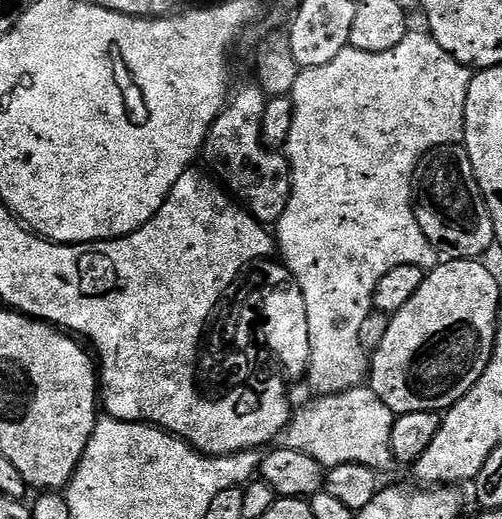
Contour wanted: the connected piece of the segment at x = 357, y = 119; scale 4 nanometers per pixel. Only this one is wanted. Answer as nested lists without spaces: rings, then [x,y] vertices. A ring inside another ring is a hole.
[[[410,32],[390,52],[362,52],[346,49],[338,52],[330,64],[322,64],[318,68],[301,69],[294,80],[294,88],[290,95],[294,104],[294,124],[290,127],[288,142],[283,153],[288,159],[288,167],[292,169],[292,191],[286,204],[286,212],[274,224],[274,237],[278,254],[285,263],[291,264],[293,278],[297,279],[306,300],[306,316],[310,324],[310,344],[312,345],[312,364],[310,379],[320,392],[339,392],[353,390],[365,381],[370,370],[370,358],[358,340],[358,332],[362,329],[362,320],[373,313],[372,293],[378,288],[378,280],[390,272],[390,268],[398,268],[398,264],[414,264],[425,272],[438,264],[438,251],[426,240],[422,228],[416,219],[412,207],[412,177],[420,159],[436,146],[454,146],[463,143],[464,117],[466,116],[466,92],[470,92],[473,71],[467,66],[458,64],[443,48],[435,42],[431,33],[416,34]]]

